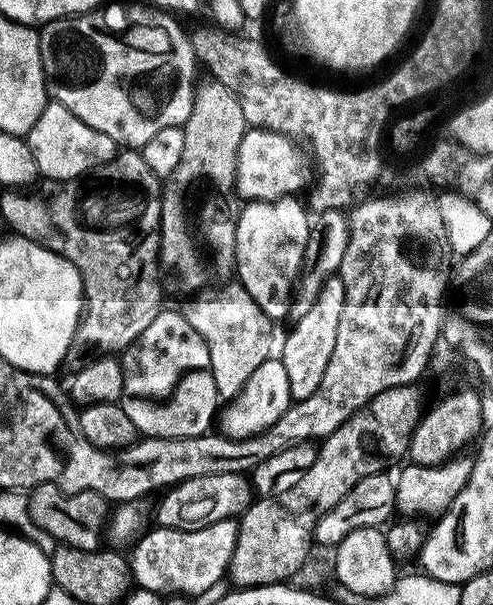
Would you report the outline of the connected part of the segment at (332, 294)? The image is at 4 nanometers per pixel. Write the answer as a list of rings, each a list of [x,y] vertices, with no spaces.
[[[338,275],[328,277],[325,284],[318,286],[309,311],[294,322],[291,334],[283,341],[281,360],[285,375],[289,375],[289,391],[292,402],[304,401],[321,387],[325,367],[329,367],[329,355],[337,343],[337,323],[341,323],[341,307],[345,307],[345,287]]]

